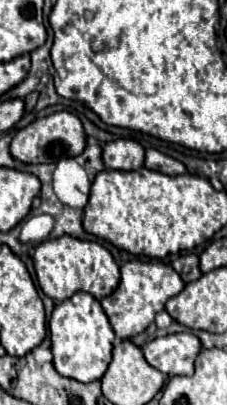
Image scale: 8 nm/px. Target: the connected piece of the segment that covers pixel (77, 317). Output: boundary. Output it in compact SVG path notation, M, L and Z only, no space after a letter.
M84 291L74 293L70 299L54 307L48 327L50 327L54 367L60 375L76 379L80 383L90 383L106 373L106 367L112 359L112 343L116 335L98 299L94 299L92 303L90 293Z

